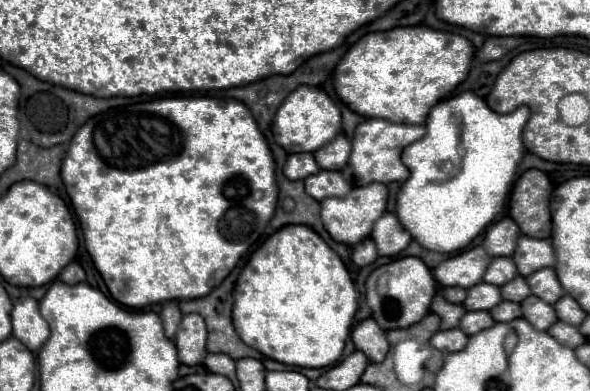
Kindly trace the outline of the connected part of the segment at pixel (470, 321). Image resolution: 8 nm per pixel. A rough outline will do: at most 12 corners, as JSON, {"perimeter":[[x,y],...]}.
{"perimeter":[[468,311],[460,329],[474,335],[494,325],[488,311]]}

